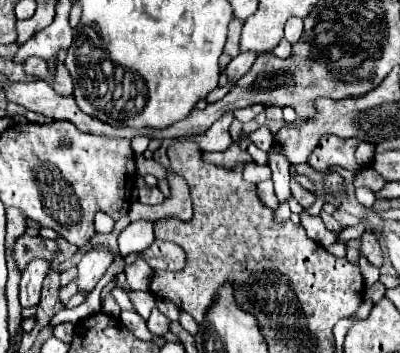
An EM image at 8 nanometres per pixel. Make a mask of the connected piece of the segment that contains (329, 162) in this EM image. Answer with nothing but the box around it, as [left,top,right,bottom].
[307,136,359,172]

